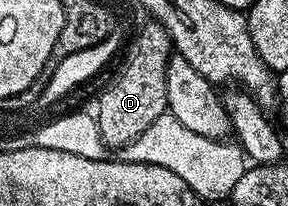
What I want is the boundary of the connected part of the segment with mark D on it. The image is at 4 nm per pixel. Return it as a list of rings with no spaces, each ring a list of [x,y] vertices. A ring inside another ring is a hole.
[[[149,23],[139,30],[134,41],[130,40],[125,45],[122,73],[103,90],[98,100],[98,132],[103,142],[111,144],[114,150],[121,150],[126,144],[132,143],[168,110],[166,71],[172,55],[172,43],[164,25]]]

